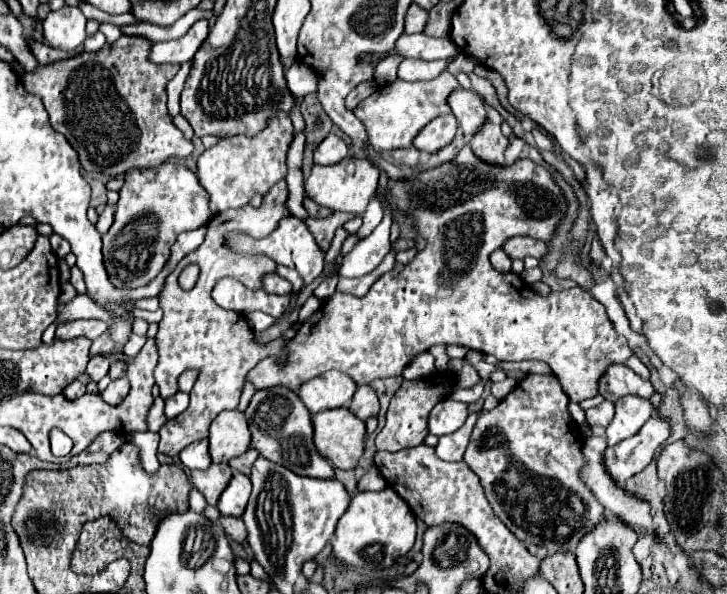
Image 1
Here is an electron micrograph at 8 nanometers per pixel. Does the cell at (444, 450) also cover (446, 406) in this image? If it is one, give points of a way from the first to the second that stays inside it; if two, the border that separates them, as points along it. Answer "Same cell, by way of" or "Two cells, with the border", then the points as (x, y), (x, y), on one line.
Two cells, with the border (439, 437), (452, 434), (455, 430), (461, 429), (461, 426), (464, 426), (464, 423), (467, 421), (468, 413)

